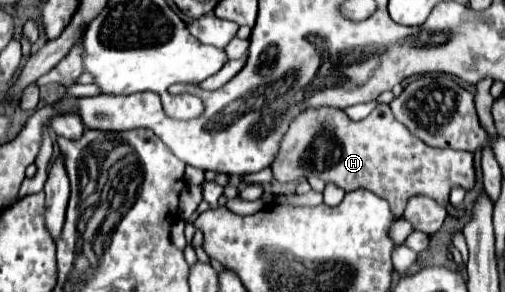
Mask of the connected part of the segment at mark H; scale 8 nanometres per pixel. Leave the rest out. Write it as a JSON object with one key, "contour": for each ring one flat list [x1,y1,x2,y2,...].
{"contour":[[378,104,372,114,360,122,350,120,344,110,338,108,306,110,306,114,292,120,280,144,280,154,272,162,272,170,274,178,280,182,292,182,314,174,346,192,356,190,358,186,368,188,390,204,396,218,402,216,406,202,412,196,428,196,440,206,446,206,454,186,468,192,476,184,472,152,442,150,424,144,408,134,404,124,392,118,388,104]]}

